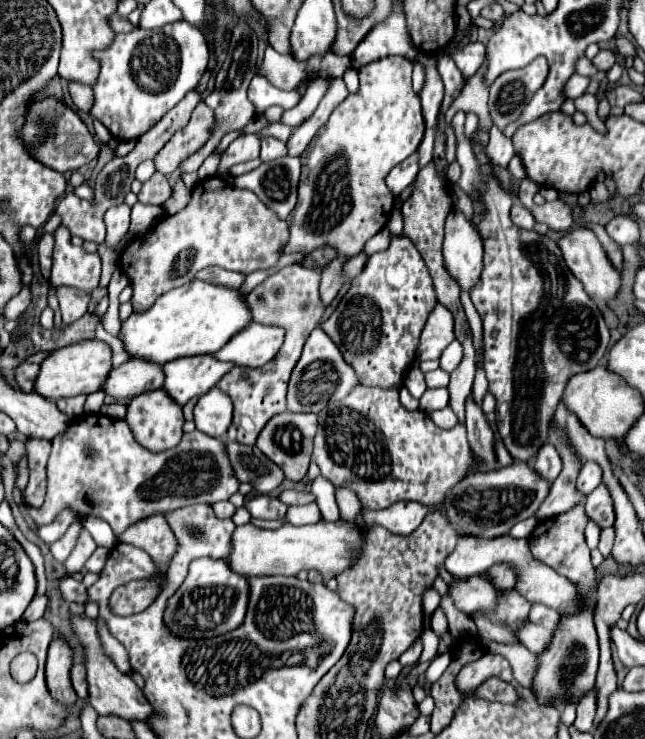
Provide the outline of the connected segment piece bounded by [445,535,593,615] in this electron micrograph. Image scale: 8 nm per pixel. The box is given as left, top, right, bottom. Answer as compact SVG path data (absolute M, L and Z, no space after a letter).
M459 535L455 551L451 551L449 559L445 559L445 569L457 577L469 577L483 573L497 563L505 563L515 571L515 589L521 591L521 595L525 595L529 603L543 603L547 607L553 607L559 615L575 615L583 609L589 609L593 613L593 597L581 595L573 581L557 575L557 571L553 571L539 559L533 559L529 551L529 539L515 539L511 535L499 535L497 539L473 539L471 535Z

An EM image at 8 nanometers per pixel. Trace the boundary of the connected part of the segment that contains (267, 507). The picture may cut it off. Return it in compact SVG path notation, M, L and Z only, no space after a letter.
M255 495L247 501L245 505L251 513L251 517L255 519L283 519L287 513L287 507L283 501L279 501L277 497L269 497L269 495Z

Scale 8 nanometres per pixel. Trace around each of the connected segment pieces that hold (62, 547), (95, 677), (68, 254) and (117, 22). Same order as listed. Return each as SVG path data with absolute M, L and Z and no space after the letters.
M75 521L75 523L65 531L65 535L51 545L51 553L53 553L53 557L55 557L57 561L63 563L63 561L71 555L73 547L77 545L77 535L81 533L81 529L83 529L83 525L81 525L79 521Z
M71 615L71 629L75 631L77 639L79 639L79 645L83 647L83 653L85 653L85 669L87 669L87 685L89 685L89 703L95 707L95 711L99 715L119 715L127 721L131 719L141 719L145 721L149 715L151 715L151 705L147 703L147 699L143 697L141 689L135 685L135 681L127 675L127 673L121 673L115 663L105 655L103 651L103 643L101 643L101 637L99 637L99 631L97 631L97 619L91 619L87 615Z
M59 227L55 231L55 251L53 251L53 271L51 283L73 285L85 293L91 293L99 285L101 259L97 253L85 253L81 247L69 243L69 231Z
M113 13L111 17L109 17L109 27L115 31L115 33L127 33L127 31L131 31L133 29L133 25L127 21L127 17L119 17L117 13Z

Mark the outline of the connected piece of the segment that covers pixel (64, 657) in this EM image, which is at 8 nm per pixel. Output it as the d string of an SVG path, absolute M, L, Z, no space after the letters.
M55 639L49 645L45 679L47 679L49 693L53 693L53 697L65 705L73 705L77 701L77 695L69 679L69 669L71 669L71 649L61 639Z

